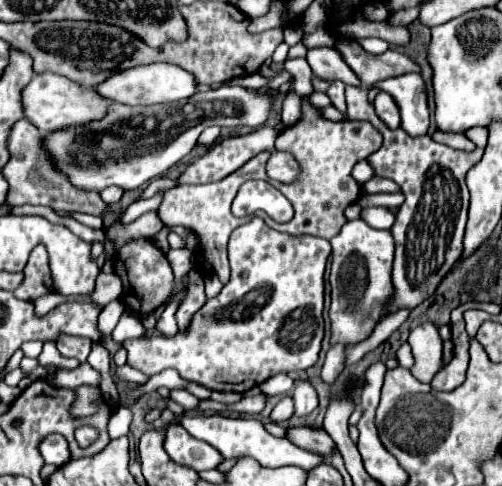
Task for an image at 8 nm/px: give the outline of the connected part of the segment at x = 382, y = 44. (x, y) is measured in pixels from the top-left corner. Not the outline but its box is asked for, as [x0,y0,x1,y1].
[358,39,389,55]

